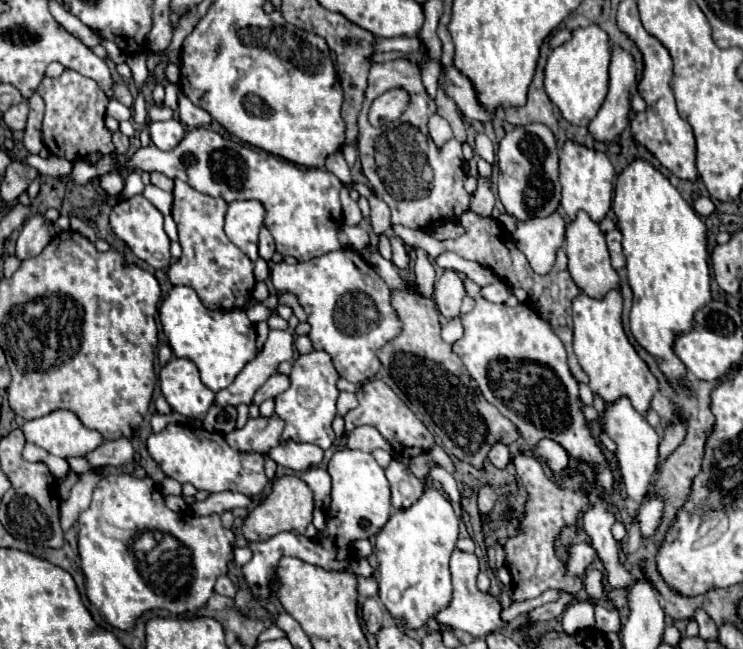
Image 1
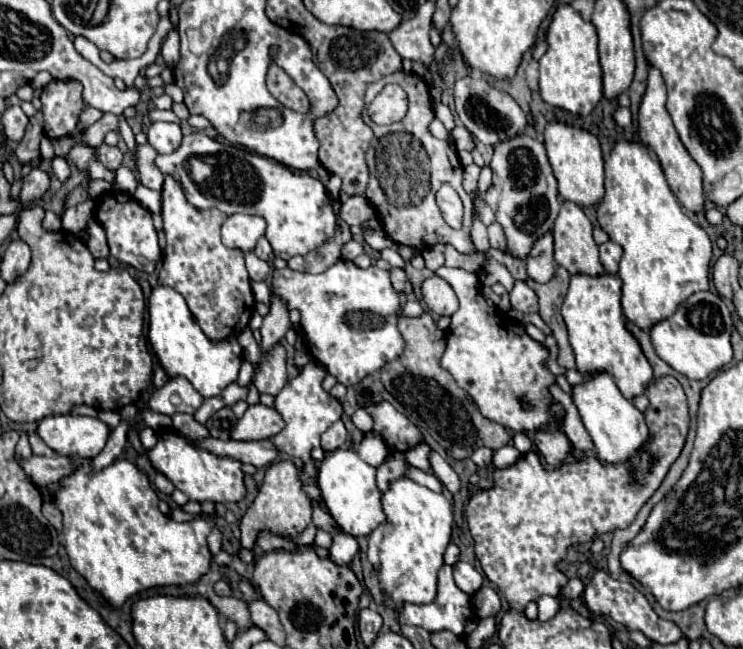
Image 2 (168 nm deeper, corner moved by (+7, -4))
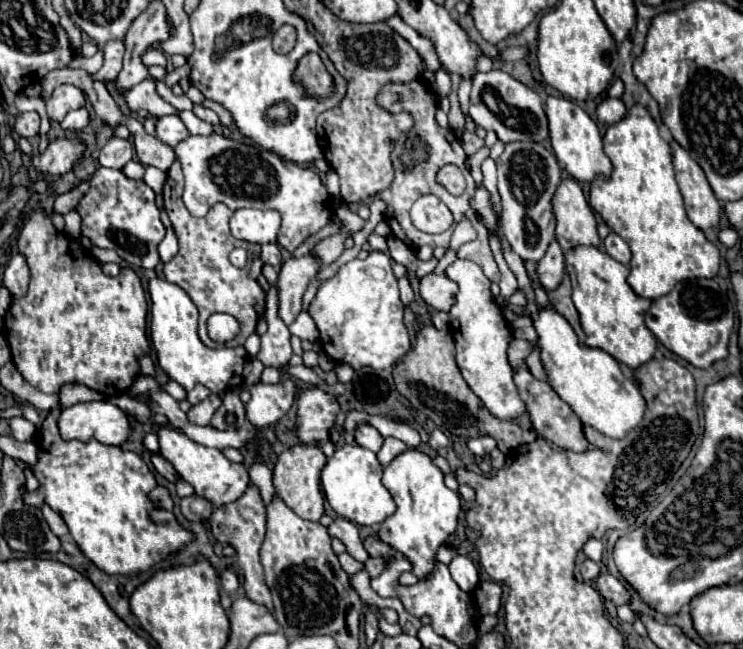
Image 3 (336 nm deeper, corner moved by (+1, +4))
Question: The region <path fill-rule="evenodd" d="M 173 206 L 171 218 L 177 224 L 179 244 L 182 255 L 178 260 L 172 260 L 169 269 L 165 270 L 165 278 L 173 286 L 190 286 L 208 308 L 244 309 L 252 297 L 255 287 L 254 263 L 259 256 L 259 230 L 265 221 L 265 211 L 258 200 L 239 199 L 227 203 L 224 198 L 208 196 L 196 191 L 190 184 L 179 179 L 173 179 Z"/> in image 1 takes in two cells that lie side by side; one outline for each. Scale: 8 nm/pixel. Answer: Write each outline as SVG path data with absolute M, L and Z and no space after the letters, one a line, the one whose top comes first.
M173 179L173 184L171 218L177 224L182 255L180 259L172 260L169 269L165 270L165 274L167 274L165 278L169 279L173 286L190 286L208 308L222 308L224 310L232 310L232 308L244 309L246 303L252 297L252 290L255 287L254 263L244 252L241 252L236 245L230 242L224 232L228 203L224 198L212 197L198 192L190 184L182 180Z
M239 199L228 203L224 232L232 244L255 263L259 256L259 230L265 211L258 200Z

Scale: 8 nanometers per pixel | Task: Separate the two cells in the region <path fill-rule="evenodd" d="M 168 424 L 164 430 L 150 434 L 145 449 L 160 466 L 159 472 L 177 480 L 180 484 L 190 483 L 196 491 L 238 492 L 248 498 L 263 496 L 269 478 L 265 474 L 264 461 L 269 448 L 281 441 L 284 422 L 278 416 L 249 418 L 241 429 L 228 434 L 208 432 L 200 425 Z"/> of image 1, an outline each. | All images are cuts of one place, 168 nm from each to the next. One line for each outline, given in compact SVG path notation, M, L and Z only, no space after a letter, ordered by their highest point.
M258 416L249 418L241 429L234 429L224 435L230 447L246 454L262 454L266 457L269 448L274 448L281 441L284 422L278 416L268 418Z
M168 424L164 430L150 434L145 449L160 466L159 472L177 480L180 484L190 483L196 491L238 492L248 498L263 496L269 478L265 474L262 454L246 454L229 446L220 432L208 432L200 425Z

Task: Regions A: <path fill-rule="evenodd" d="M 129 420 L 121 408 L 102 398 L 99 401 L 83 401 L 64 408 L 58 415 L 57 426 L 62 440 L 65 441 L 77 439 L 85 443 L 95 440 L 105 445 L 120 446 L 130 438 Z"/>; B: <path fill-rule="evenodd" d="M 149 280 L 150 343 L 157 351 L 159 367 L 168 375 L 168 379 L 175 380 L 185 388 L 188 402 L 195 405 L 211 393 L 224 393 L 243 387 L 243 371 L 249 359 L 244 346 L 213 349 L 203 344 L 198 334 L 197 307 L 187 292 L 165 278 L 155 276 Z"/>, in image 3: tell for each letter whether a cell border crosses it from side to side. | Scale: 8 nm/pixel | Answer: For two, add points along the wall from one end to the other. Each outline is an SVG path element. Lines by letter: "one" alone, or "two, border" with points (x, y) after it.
A: one
B: two, border (186, 391), (196, 383), (202, 383), (211, 392)

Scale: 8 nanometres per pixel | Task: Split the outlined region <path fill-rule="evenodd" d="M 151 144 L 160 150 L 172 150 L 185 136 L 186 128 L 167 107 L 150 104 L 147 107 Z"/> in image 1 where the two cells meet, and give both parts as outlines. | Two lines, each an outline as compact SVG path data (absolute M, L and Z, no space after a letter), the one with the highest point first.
M150 104L147 107L148 120L149 121L166 121L171 120L172 117L176 116L176 112L173 112L170 108L167 107L158 107L154 104Z
M178 117L166 121L149 121L151 144L160 150L172 150L185 136L186 128Z

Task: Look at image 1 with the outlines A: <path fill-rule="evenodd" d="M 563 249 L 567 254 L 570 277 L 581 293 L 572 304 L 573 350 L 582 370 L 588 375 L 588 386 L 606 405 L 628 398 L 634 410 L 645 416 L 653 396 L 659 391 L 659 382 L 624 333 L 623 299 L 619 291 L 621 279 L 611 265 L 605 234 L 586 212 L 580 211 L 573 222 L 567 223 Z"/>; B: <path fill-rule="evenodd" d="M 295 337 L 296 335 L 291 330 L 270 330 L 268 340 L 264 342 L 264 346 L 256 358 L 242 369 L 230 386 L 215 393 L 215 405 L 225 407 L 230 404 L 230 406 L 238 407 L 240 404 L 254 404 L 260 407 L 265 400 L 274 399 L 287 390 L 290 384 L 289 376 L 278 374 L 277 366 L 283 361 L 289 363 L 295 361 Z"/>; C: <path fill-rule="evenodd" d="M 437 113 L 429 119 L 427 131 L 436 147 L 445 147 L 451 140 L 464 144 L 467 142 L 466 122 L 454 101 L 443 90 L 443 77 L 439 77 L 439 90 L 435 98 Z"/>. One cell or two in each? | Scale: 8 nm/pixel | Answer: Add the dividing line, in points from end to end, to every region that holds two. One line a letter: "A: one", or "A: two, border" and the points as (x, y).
A: two, border (618, 290), (612, 289), (600, 299), (581, 293)
B: two, border (277, 373), (274, 373), (254, 393), (251, 403)
C: two, border (436, 113), (449, 124), (453, 139)

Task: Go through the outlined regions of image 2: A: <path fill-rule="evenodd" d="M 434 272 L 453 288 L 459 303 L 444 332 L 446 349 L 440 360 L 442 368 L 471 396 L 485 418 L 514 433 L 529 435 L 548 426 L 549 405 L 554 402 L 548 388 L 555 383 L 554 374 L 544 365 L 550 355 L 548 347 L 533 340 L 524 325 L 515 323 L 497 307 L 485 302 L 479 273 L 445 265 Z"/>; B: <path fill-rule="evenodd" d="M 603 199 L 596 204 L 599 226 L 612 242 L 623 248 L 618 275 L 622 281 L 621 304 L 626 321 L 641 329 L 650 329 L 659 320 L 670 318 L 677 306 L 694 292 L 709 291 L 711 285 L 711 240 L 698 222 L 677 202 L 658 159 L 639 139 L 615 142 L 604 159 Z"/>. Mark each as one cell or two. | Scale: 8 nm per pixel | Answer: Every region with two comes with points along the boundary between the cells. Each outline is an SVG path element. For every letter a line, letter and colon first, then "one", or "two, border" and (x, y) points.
A: one
B: one

